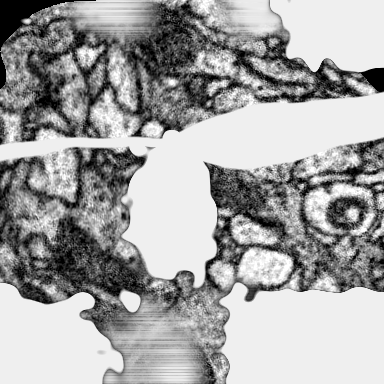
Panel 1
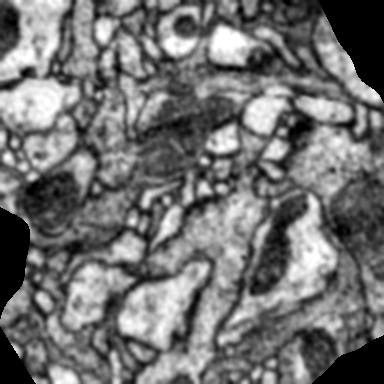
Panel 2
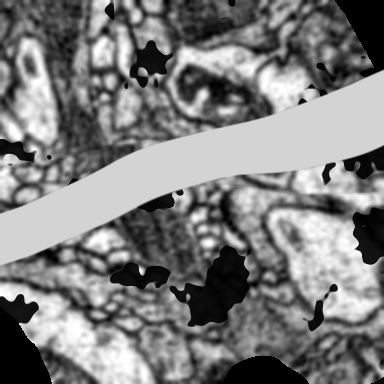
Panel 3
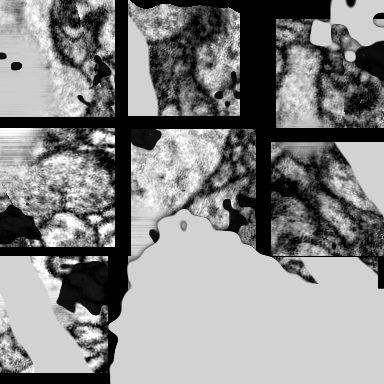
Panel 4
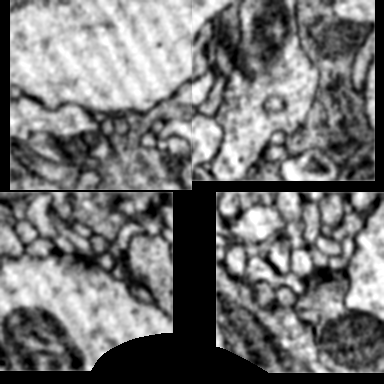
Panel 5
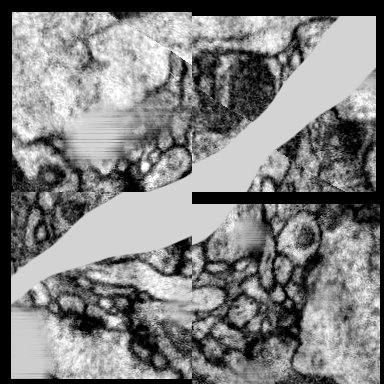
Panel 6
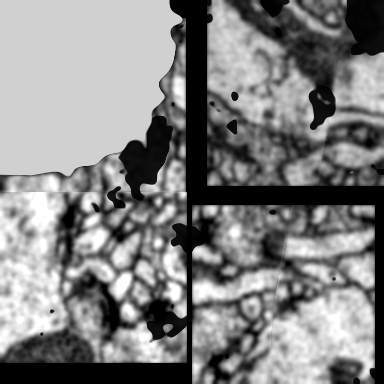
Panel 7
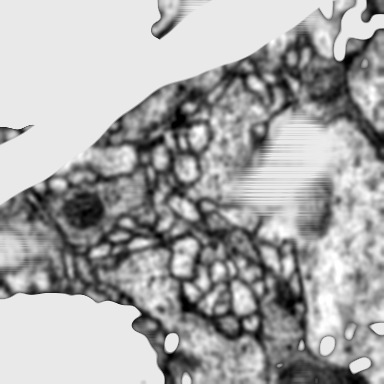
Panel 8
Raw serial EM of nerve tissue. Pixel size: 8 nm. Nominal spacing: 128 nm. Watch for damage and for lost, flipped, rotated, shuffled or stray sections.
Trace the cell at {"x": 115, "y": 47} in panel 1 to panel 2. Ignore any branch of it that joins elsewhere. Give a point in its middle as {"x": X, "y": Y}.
{"x": 36, "y": 257}

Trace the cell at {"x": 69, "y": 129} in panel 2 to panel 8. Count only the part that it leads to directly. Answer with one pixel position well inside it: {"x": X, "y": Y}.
{"x": 78, "y": 177}

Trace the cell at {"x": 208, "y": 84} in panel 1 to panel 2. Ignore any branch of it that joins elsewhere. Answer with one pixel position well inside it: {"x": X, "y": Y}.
{"x": 81, "y": 64}

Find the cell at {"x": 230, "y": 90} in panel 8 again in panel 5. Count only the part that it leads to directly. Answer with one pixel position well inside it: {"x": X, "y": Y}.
{"x": 268, "y": 32}

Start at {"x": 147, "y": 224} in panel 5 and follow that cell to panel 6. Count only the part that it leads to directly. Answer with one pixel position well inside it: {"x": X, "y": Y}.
{"x": 182, "y": 289}

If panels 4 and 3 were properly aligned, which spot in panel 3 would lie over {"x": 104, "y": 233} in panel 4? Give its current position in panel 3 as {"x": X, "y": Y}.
{"x": 145, "y": 338}

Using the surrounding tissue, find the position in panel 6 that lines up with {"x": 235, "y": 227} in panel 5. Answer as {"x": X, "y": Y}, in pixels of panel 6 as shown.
{"x": 194, "y": 303}

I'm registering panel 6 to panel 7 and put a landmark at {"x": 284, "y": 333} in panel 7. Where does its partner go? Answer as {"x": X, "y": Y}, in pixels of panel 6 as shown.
{"x": 81, "y": 350}

